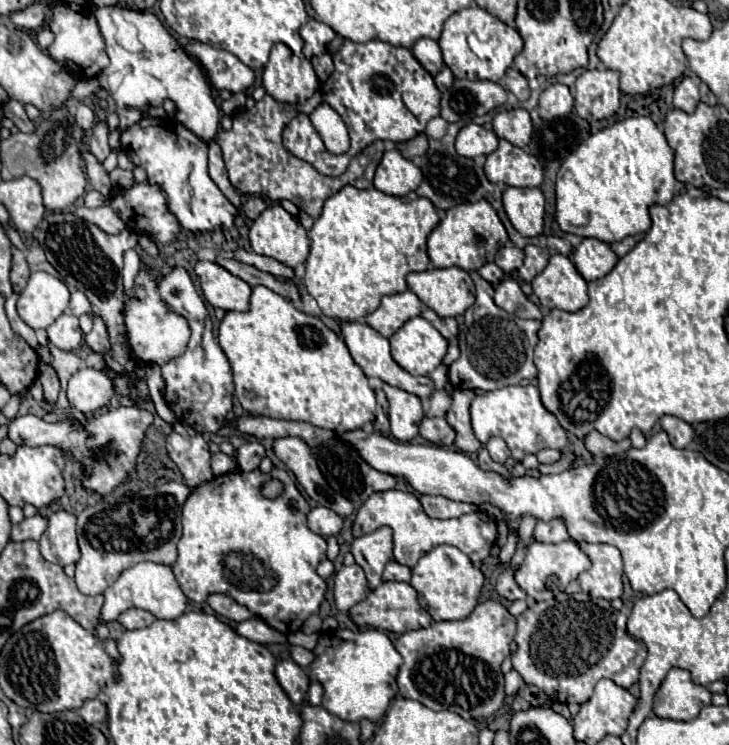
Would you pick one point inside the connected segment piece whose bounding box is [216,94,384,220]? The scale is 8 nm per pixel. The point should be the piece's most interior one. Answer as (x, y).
(257, 165)

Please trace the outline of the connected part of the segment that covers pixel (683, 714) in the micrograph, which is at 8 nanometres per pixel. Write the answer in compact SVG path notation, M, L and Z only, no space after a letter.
M672 668L654 696L654 714L670 720L694 720L712 694L690 680L690 672Z

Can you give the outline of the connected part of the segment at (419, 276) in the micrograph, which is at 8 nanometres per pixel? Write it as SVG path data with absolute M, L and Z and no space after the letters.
M432 268L410 272L408 286L418 298L442 316L460 316L474 304L474 282L462 268Z

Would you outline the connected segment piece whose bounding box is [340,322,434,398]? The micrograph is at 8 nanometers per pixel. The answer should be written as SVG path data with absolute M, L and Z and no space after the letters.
M342 322L342 324L340 324L340 338L342 338L344 344L348 346L352 360L362 368L362 372L364 372L368 378L370 378L370 376L376 376L376 378L384 380L384 382L390 384L390 386L396 386L396 388L406 390L406 392L410 392L410 394L416 394L418 398L430 398L430 394L434 392L432 380L428 380L426 376L416 378L416 376L408 374L406 370L402 370L402 368L392 360L388 340L386 340L382 334L378 334L374 328L370 328L368 324L364 324L364 322Z

